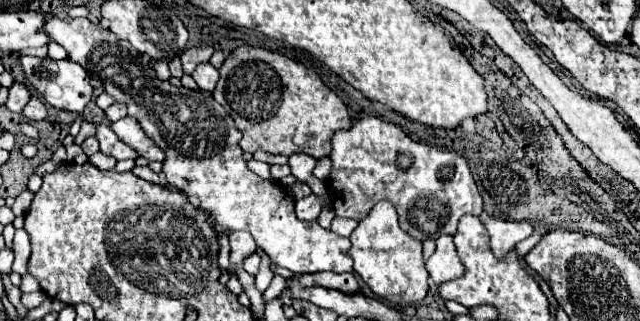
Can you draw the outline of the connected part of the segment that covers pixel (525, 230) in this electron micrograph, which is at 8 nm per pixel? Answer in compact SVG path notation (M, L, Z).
M480 214L480 220L490 234L490 246L498 258L502 258L520 240L528 238L534 232L534 228L528 222L516 222L516 220L506 222L506 220L486 216L486 214Z

